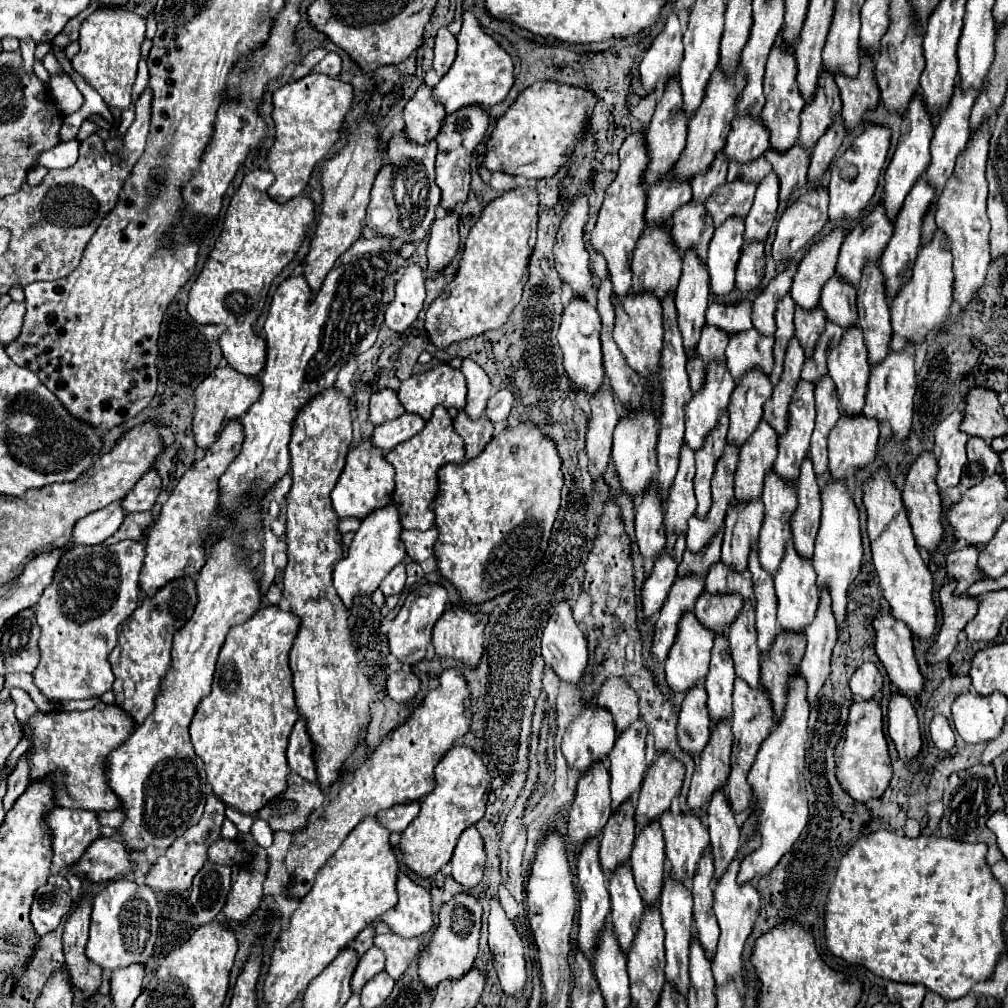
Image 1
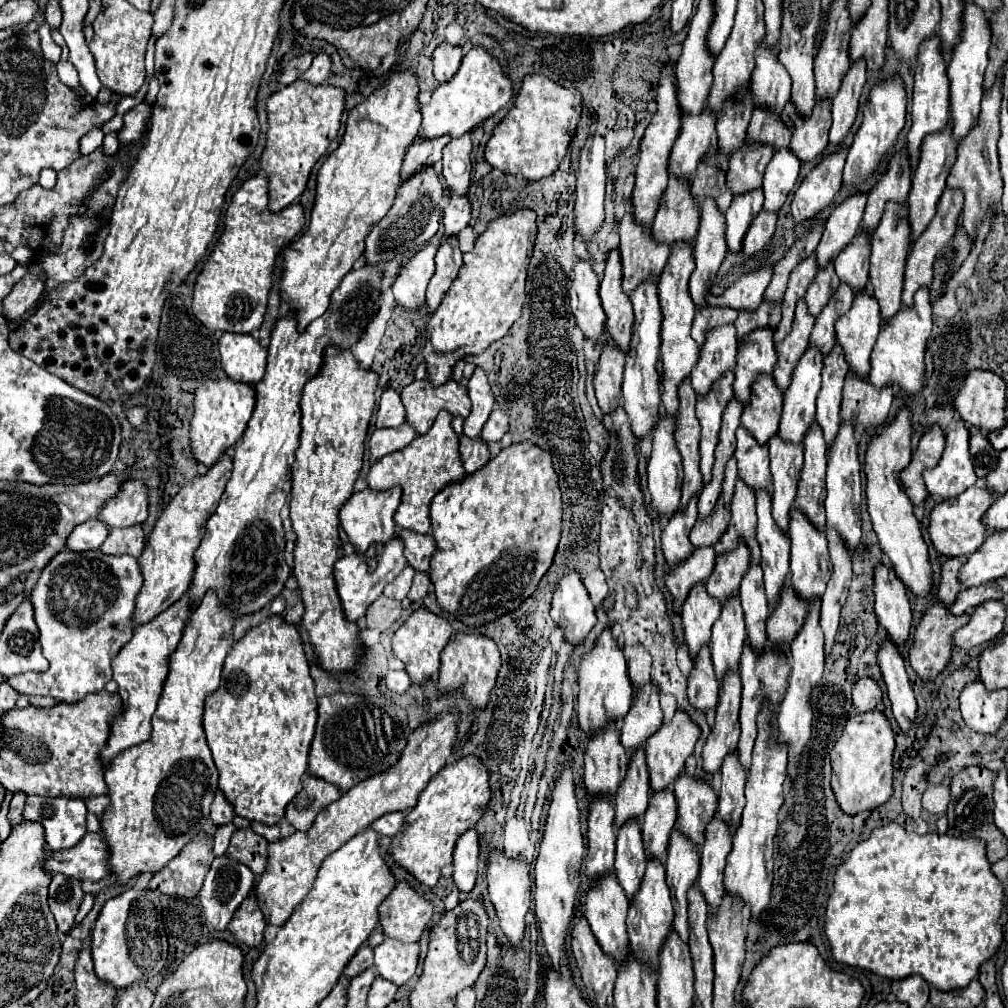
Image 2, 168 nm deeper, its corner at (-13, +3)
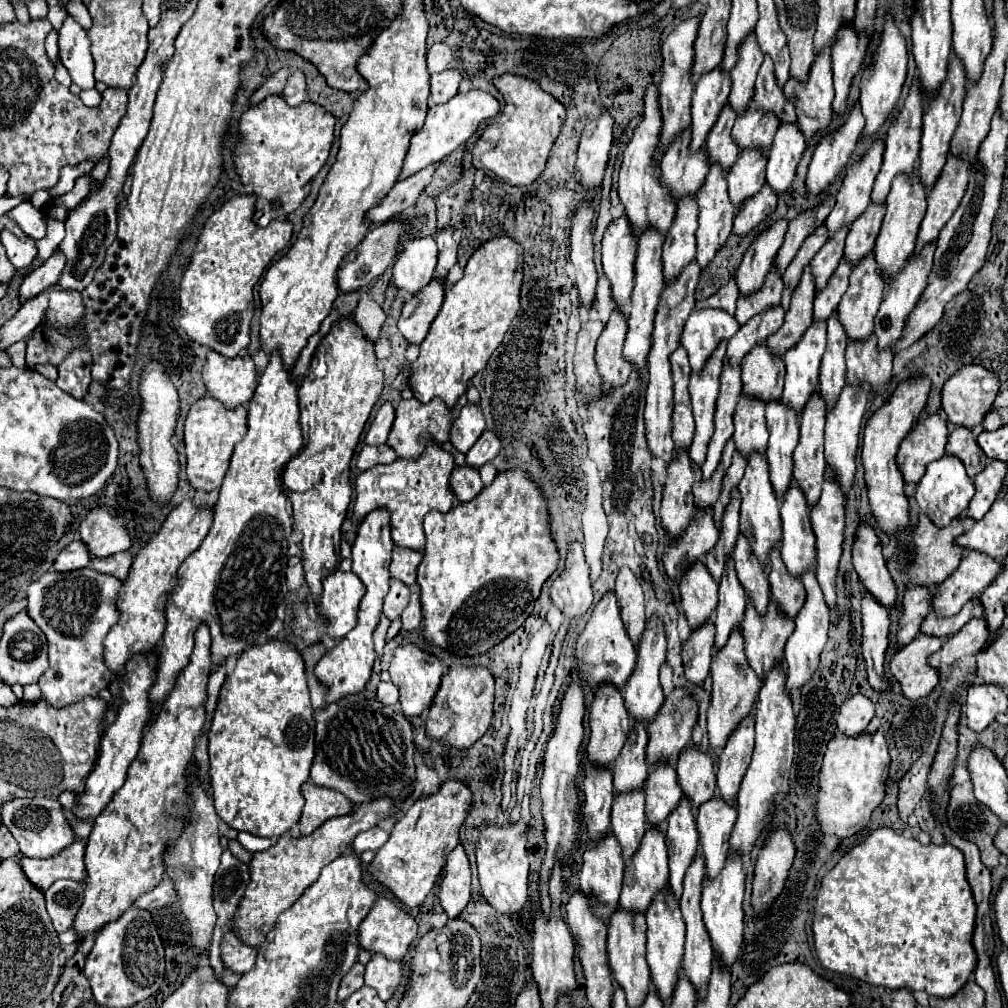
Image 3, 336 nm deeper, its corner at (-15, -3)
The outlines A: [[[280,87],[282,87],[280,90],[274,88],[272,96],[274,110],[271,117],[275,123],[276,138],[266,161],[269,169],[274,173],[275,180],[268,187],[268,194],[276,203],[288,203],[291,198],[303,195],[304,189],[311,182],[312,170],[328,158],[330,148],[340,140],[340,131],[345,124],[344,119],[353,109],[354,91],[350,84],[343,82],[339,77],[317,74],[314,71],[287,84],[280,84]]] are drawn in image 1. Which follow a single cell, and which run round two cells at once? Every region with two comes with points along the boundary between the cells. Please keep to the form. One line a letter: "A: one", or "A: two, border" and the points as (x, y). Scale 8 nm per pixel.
A: one

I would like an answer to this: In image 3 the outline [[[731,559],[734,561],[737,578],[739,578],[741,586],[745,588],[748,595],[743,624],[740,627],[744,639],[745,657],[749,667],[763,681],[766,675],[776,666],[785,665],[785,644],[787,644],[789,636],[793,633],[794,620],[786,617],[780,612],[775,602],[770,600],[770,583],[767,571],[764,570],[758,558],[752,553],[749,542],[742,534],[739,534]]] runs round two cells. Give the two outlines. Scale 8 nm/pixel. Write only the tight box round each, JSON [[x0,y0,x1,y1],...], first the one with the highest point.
[[731,534,770,616],[740,600,794,680]]

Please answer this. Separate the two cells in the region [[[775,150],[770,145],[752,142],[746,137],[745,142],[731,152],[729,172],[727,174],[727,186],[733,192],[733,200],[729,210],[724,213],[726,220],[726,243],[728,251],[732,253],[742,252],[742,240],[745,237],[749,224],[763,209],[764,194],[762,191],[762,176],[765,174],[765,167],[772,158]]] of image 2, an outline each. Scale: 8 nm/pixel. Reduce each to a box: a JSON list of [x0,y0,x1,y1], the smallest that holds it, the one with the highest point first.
[[726,137,774,196],[724,187,763,252]]

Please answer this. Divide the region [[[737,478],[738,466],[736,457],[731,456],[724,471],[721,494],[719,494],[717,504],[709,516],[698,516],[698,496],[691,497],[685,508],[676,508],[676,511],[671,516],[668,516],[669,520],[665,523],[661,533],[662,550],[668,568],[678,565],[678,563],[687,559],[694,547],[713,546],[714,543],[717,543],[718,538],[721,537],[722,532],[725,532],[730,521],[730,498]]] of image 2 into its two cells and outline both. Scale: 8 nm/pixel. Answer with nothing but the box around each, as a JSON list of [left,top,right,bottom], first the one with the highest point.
[[689,456,738,546],[661,496,698,568]]

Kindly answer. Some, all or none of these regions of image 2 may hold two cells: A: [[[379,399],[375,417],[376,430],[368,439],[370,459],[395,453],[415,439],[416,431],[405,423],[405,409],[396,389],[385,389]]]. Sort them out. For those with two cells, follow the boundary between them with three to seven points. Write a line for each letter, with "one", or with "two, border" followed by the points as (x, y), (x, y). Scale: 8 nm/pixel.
A: two, border (404, 423), (398, 426), (376, 429)

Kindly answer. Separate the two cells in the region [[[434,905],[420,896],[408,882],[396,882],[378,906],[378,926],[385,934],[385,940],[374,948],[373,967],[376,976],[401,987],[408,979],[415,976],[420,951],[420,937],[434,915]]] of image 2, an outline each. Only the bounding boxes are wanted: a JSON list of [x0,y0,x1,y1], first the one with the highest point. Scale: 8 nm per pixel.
[[378,882,434,944],[373,939,420,987]]

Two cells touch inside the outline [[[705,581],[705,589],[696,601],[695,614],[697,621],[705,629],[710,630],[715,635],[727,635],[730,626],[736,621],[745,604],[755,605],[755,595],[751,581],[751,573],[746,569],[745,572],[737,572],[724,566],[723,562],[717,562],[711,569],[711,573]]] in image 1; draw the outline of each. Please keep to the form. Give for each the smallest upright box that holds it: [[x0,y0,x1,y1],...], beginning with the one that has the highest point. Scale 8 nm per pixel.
[[704,561,756,604],[695,590,745,635]]

